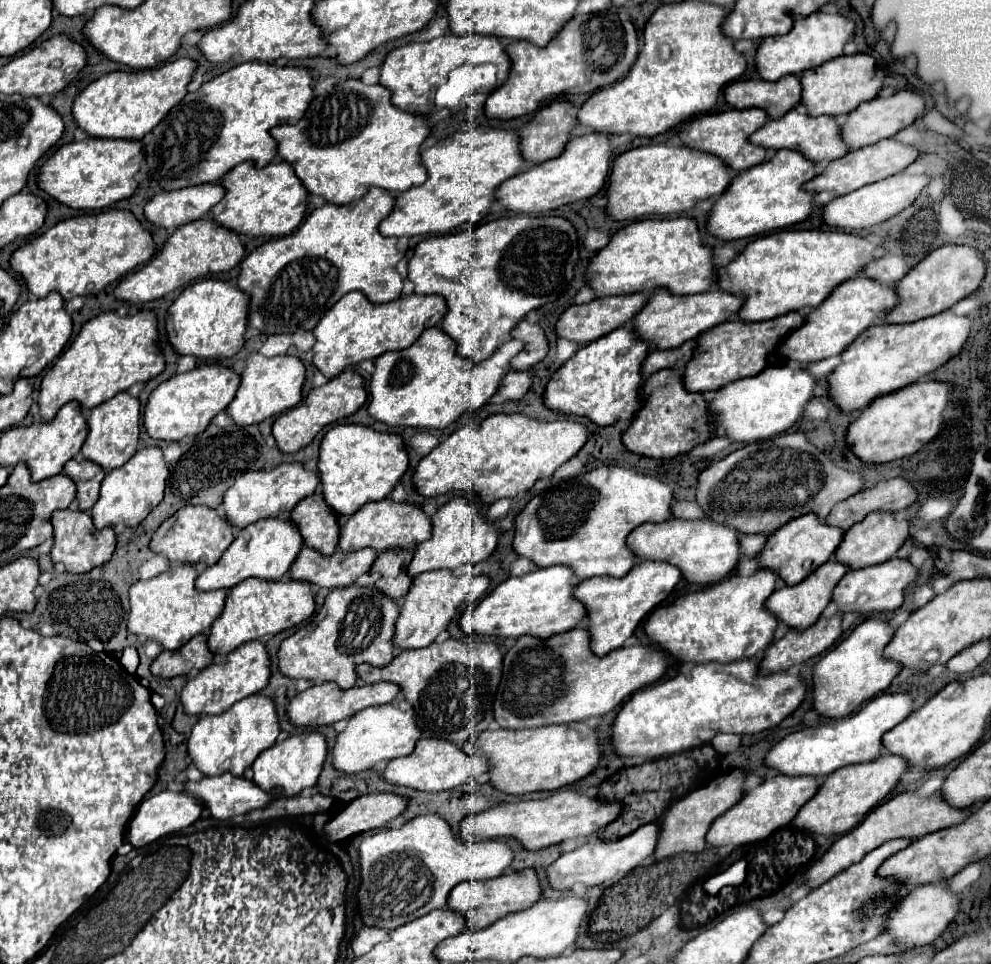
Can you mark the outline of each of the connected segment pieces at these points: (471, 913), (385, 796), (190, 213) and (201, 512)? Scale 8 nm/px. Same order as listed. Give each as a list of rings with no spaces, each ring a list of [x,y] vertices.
[[[523,869],[509,875],[501,875],[497,879],[489,881],[463,881],[455,885],[455,889],[449,895],[449,909],[459,911],[467,917],[467,923],[471,929],[483,929],[491,923],[495,923],[499,917],[505,917],[507,913],[523,911],[537,903],[541,897],[541,887],[535,869]]]
[[[375,793],[363,795],[347,803],[335,817],[325,825],[329,841],[343,841],[351,835],[359,835],[371,829],[387,827],[397,815],[409,805],[409,799],[397,793]]]
[[[193,185],[193,189],[179,189],[177,193],[159,193],[145,205],[145,217],[149,223],[155,223],[165,229],[175,229],[179,225],[191,223],[195,219],[207,217],[209,209],[221,201],[221,185]]]
[[[187,505],[181,507],[153,533],[149,547],[155,553],[165,555],[171,563],[207,561],[207,565],[213,565],[221,559],[221,553],[233,543],[233,537],[235,537],[235,529],[229,529],[229,525],[221,521],[221,515],[217,515],[215,509],[209,509],[207,505]]]

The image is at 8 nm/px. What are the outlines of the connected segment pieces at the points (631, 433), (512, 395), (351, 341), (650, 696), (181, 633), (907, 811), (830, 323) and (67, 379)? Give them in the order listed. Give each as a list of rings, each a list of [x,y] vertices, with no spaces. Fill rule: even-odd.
[[[661,369],[647,377],[643,389],[643,407],[623,433],[623,443],[629,451],[655,457],[673,459],[689,453],[693,447],[703,445],[715,435],[715,421],[703,393],[689,393],[683,385],[683,373],[675,369]]]
[[[509,371],[505,377],[503,377],[503,385],[499,387],[499,395],[503,399],[521,399],[529,387],[531,387],[533,379],[531,379],[531,373],[529,371]]]
[[[347,293],[345,297],[341,297],[327,313],[325,317],[317,323],[317,327],[313,329],[317,343],[315,343],[315,365],[317,369],[325,375],[325,377],[337,377],[339,373],[343,373],[347,367],[357,365],[363,359],[375,359],[379,355],[383,355],[385,351],[401,351],[407,349],[427,327],[439,327],[443,323],[447,311],[447,301],[441,295],[407,295],[407,297],[399,297],[391,303],[383,303],[383,305],[373,305],[363,293]]]
[[[757,659],[731,663],[697,663],[689,673],[637,691],[619,711],[613,725],[613,747],[623,757],[647,757],[681,753],[705,743],[717,733],[759,733],[779,725],[807,695],[807,683],[799,673],[775,671],[763,675]]]
[[[171,565],[165,573],[143,579],[131,585],[129,589],[129,631],[153,639],[163,645],[163,649],[179,649],[185,645],[191,637],[199,633],[209,633],[213,621],[221,615],[227,599],[227,591],[215,591],[215,593],[201,593],[195,587],[199,573],[195,565]]]
[[[907,791],[907,793],[899,793],[893,799],[881,803],[879,807],[875,807],[865,821],[861,821],[855,829],[851,829],[849,833],[841,835],[831,849],[817,861],[813,861],[809,865],[809,869],[805,871],[807,883],[809,887],[817,887],[825,881],[829,881],[833,875],[837,875],[839,871],[847,869],[849,865],[861,861],[867,853],[871,853],[873,849],[877,849],[879,845],[883,845],[889,839],[897,839],[897,837],[923,837],[927,833],[935,833],[941,829],[947,829],[951,825],[959,825],[961,821],[965,821],[971,815],[973,807],[965,807],[965,809],[957,809],[953,805],[949,805],[941,795],[919,795],[915,791]]]
[[[857,275],[849,281],[845,281],[843,285],[837,285],[837,289],[833,289],[831,297],[827,301],[823,301],[817,309],[813,309],[805,317],[805,323],[799,329],[795,329],[795,333],[789,335],[781,343],[779,353],[791,361],[797,361],[803,365],[821,361],[821,359],[827,359],[833,355],[841,355],[865,329],[869,329],[871,325],[887,323],[887,313],[897,303],[899,303],[899,295],[895,291],[895,285],[885,285],[875,279]]]
[[[151,309],[137,311],[135,315],[119,317],[105,311],[87,321],[73,343],[57,357],[55,365],[47,371],[39,389],[41,419],[49,421],[69,401],[79,401],[85,409],[93,409],[115,393],[129,389],[133,383],[149,381],[165,369],[165,355],[159,349],[157,315]]]

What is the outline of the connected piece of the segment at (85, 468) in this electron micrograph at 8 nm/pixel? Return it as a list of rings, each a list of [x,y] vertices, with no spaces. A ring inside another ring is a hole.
[[[73,459],[65,465],[63,471],[69,473],[77,485],[79,509],[89,511],[95,505],[95,501],[99,499],[99,487],[105,477],[105,469],[101,469],[101,465],[89,461],[89,459]]]

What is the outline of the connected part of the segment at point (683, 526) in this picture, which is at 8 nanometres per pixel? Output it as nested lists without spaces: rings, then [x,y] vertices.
[[[709,517],[703,519],[667,519],[661,523],[645,523],[633,529],[629,535],[629,547],[645,559],[655,561],[667,561],[681,569],[683,577],[691,583],[711,585],[721,581],[721,577],[727,577],[727,573],[737,565],[739,561],[739,539],[737,529],[729,525],[721,525],[711,521]]]

